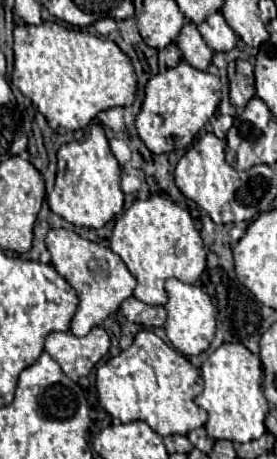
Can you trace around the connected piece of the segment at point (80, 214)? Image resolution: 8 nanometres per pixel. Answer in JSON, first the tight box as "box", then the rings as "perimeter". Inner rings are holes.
{"box":[47,124,123,228],"perimeter":[[[93,124],[83,140],[63,144],[57,152],[57,182],[47,202],[49,208],[75,226],[101,228],[123,210],[123,192],[119,186],[121,168],[115,160],[105,130]]]}

